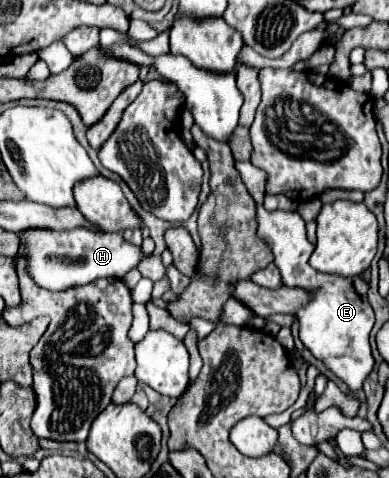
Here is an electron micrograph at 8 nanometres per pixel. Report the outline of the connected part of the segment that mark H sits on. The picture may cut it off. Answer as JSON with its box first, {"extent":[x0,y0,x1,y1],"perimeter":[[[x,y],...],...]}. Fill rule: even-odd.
{"extent":[16,227,144,291],"perimeter":[[[36,227],[16,231],[16,235],[24,247],[20,257],[26,261],[28,275],[34,283],[50,291],[64,291],[102,277],[122,277],[144,257],[142,249],[124,241],[120,233],[96,231],[92,227],[74,227],[68,231],[50,231]]]}

